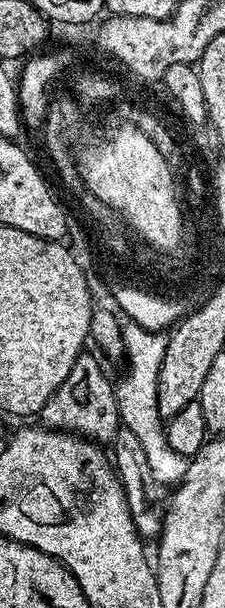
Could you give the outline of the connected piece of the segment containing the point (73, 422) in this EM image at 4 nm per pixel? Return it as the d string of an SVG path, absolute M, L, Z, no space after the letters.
M81 353L77 357L70 368L70 373L66 373L66 381L62 381L62 385L54 389L50 401L42 405L38 419L43 426L51 430L66 431L80 436L81 439L90 439L93 443L108 445L122 427L116 388L113 380L108 380L108 375L104 372L105 364L95 354L92 354L93 356L88 354Z

